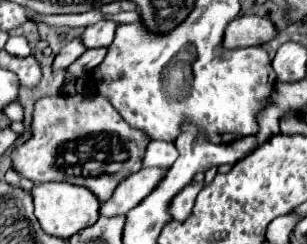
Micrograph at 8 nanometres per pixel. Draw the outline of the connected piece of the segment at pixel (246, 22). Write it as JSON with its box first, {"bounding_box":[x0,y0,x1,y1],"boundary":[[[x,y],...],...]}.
{"bounding_box":[222,16,278,50],"boundary":[[[240,16],[234,18],[222,38],[222,46],[236,50],[236,48],[248,48],[248,46],[260,46],[276,36],[278,28],[260,16]]]}

